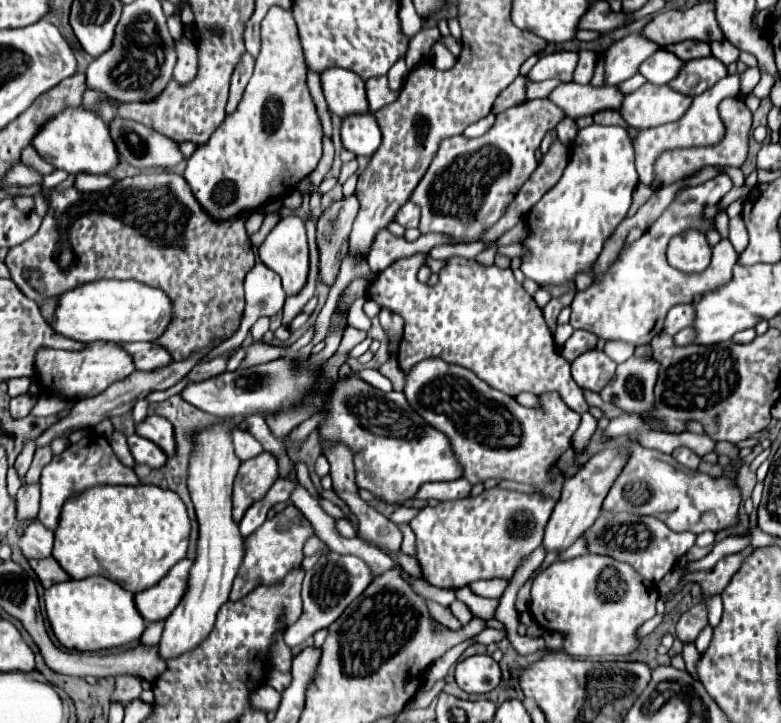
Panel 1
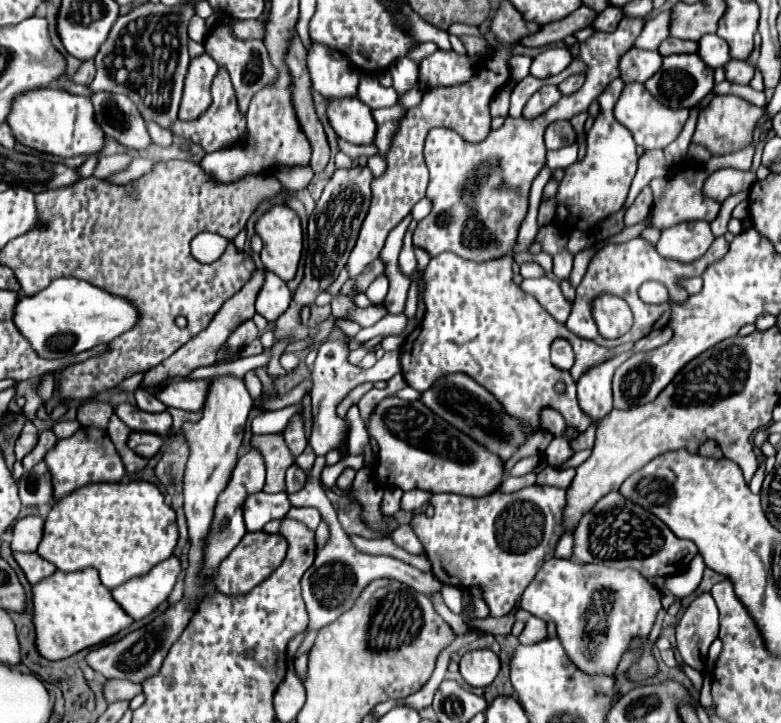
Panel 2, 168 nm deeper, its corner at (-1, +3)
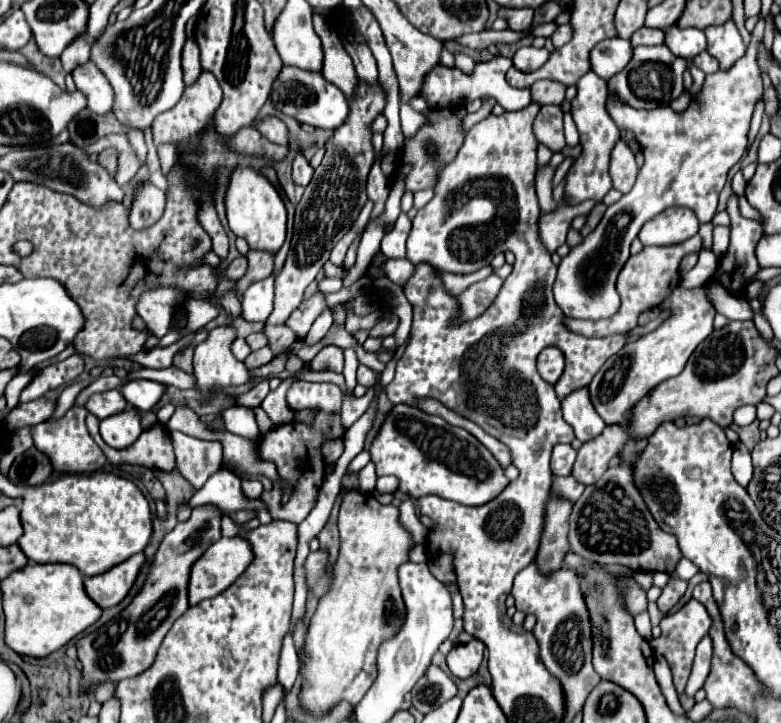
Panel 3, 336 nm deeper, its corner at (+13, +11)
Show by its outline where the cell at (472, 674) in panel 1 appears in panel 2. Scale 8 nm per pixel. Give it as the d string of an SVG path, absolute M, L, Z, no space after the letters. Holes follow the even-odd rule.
M475 649L461 657L459 667L471 687L485 687L491 685L499 673L499 657L491 649Z

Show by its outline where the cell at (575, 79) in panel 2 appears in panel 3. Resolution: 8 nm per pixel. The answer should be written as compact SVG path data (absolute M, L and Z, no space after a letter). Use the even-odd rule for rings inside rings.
M541 79L531 85L533 101L539 105L561 105L565 101L565 85L551 79Z

